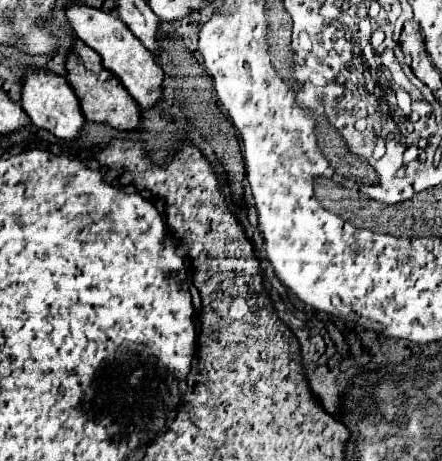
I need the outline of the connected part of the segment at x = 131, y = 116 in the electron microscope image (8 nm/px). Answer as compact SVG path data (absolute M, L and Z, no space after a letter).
M80 39L76 41L76 47L68 55L66 69L68 69L68 81L74 87L88 121L106 123L118 131L136 131L140 127L140 119L142 119L140 105L132 99L126 87L102 65L100 55L94 53L90 47L86 47L84 41Z

